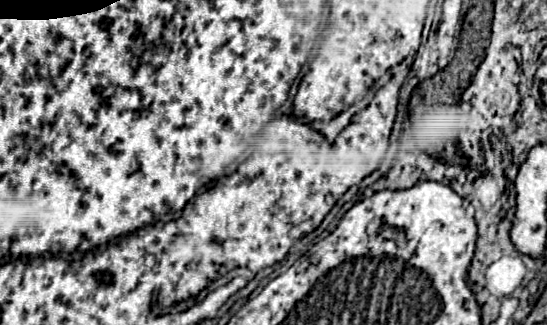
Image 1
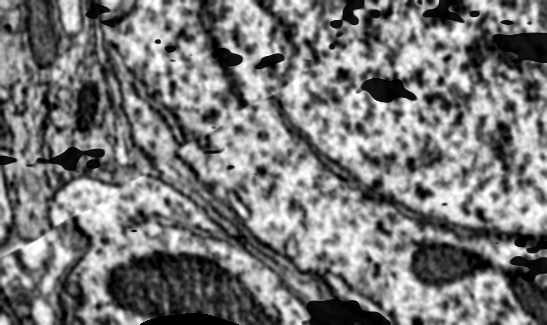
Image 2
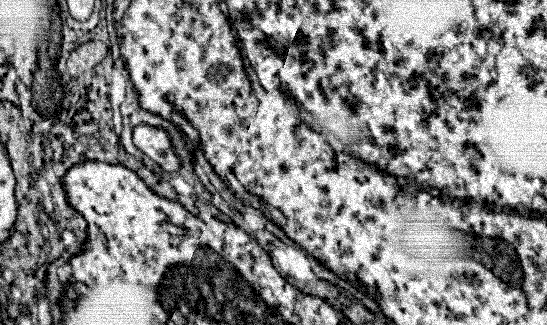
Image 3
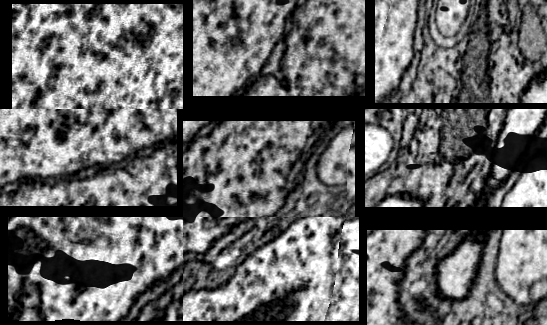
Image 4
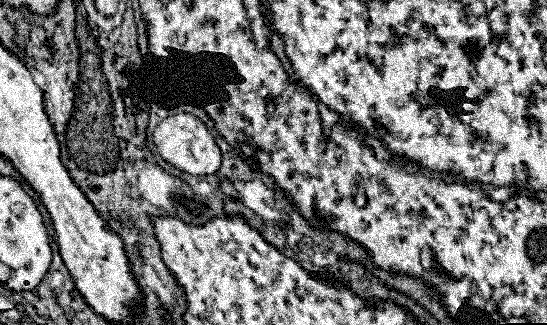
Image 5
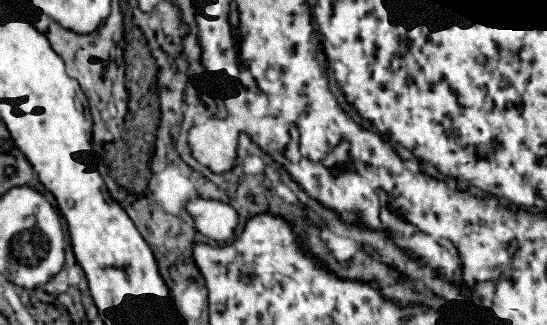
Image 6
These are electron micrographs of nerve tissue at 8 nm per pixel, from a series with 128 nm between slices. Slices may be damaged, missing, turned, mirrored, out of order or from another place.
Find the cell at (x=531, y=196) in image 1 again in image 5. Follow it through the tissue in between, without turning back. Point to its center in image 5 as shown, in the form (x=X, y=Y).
(x=10, y=229)

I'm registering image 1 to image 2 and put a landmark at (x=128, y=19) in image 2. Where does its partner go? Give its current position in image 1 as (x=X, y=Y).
(x=391, y=25)

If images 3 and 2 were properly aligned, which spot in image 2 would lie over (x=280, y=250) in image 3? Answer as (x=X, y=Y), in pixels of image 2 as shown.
(x=294, y=274)

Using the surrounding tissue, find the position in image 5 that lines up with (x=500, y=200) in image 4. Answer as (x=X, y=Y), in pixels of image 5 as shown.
(x=44, y=199)

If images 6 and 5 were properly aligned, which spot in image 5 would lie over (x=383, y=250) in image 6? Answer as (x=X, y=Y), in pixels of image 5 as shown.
(x=366, y=227)

